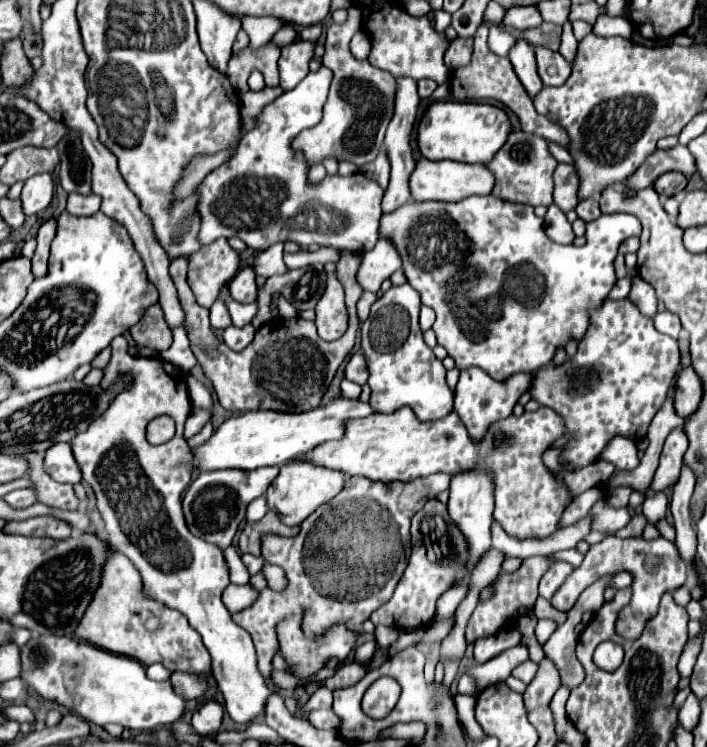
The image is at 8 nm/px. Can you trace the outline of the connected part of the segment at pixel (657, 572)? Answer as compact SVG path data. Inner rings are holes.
M605 537L603 541L595 543L589 547L589 551L585 553L585 559L579 567L573 569L573 573L565 579L565 583L557 589L557 593L551 597L551 605L559 611L569 611L575 601L579 599L579 595L597 579L601 579L603 575L609 573L619 573L619 571L631 571L633 573L633 609L629 609L629 613L625 613L624 609L619 613L616 621L616 632L626 639L638 638L647 623L657 615L659 609L659 601L661 595L665 591L673 591L681 585L685 585L687 581L687 565L681 559L677 547L673 541L667 541L665 537L657 537L657 539L619 539L619 537Z

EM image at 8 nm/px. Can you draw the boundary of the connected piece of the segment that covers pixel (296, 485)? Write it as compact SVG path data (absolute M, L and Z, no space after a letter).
M289 461L289 463L281 465L281 473L267 489L269 491L269 509L273 513L277 513L281 523L291 525L291 527L299 525L319 505L333 499L345 485L345 479L347 479L347 475L341 475L339 471L325 471L325 467L313 467L311 463Z

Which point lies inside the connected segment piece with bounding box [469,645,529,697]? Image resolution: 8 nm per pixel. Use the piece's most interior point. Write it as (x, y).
(498, 669)

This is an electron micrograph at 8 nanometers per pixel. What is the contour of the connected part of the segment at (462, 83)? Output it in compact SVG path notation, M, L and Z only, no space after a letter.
M481 25L477 29L477 33L473 35L473 55L471 55L471 63L459 67L459 69L453 69L451 71L451 77L449 77L449 87L451 87L451 95L459 101L479 101L479 99L495 99L499 103L503 103L507 109L511 109L517 117L519 117L519 123L521 123L521 129L525 133L533 133L533 135L539 135L547 141L555 141L563 147L569 145L569 137L565 135L565 131L561 131L561 127L557 127L557 123L551 123L547 117L539 115L533 107L533 101L529 95L525 95L525 89L521 87L513 67L511 67L511 61L509 59L501 59L499 55L495 55L489 45L487 45L487 35L489 35L489 29L485 25Z

